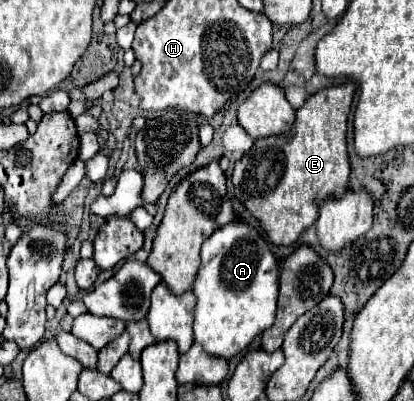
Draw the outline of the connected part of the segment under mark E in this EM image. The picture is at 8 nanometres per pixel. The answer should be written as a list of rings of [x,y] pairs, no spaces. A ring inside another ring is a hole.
[[[339,84],[311,94],[297,110],[293,128],[287,134],[257,140],[235,164],[235,196],[261,222],[273,244],[293,244],[299,234],[317,220],[319,204],[327,196],[341,196],[349,186],[347,116],[355,84]]]

